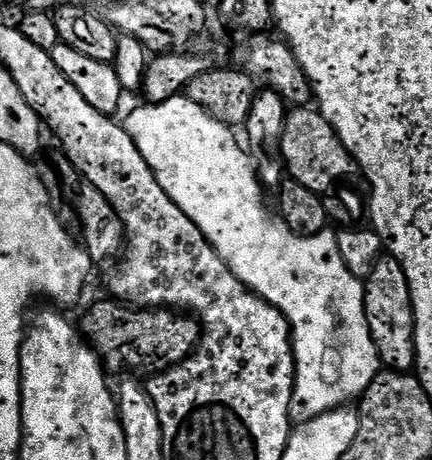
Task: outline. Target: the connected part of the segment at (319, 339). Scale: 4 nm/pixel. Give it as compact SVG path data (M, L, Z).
M178 96L163 103L139 106L125 119L125 125L133 144L145 156L145 164L157 176L157 184L165 188L169 200L201 228L205 240L225 260L236 282L262 298L270 306L276 306L291 326L291 345L295 347L295 387L291 401L291 421L302 424L330 410L362 399L363 393L379 374L379 353L371 339L365 300L364 283L354 278L341 260L337 248L336 231L328 228L319 234L305 236L295 234L283 223L274 209L267 207L263 199L265 189L259 181L259 171L242 141L235 139L236 131L219 122L201 104L193 104L186 96Z

